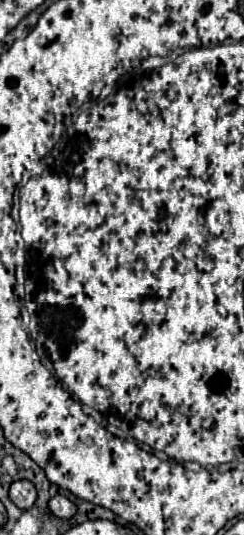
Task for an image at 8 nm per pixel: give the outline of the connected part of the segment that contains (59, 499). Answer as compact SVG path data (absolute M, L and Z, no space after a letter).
M63 495L51 497L49 509L51 509L51 513L53 513L55 517L59 517L59 519L71 519L71 517L77 513L77 505L71 503L71 501L69 501L67 497L63 497Z

